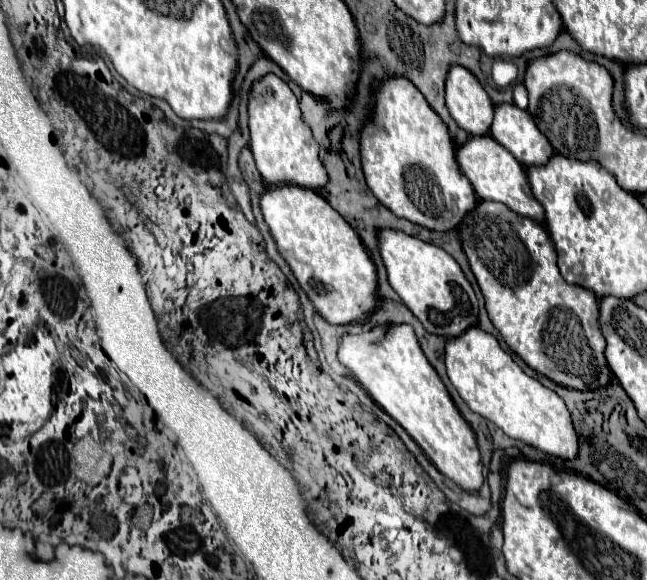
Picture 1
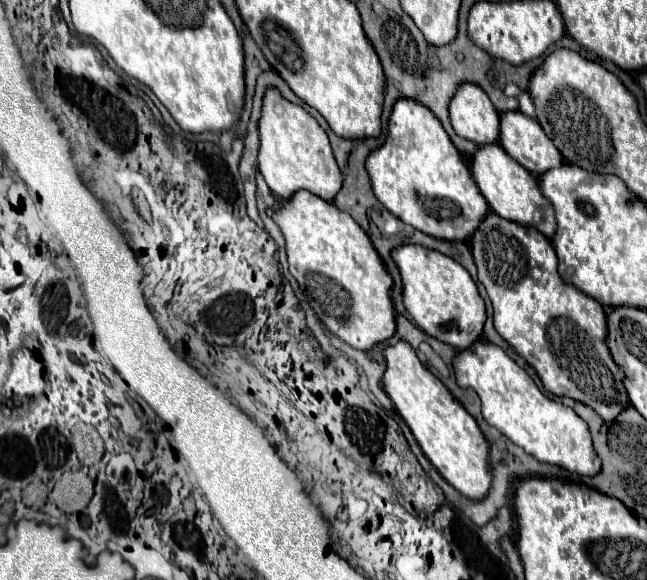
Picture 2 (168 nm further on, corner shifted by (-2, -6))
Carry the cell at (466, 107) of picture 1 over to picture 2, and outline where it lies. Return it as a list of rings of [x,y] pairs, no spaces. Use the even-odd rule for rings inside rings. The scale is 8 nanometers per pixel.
[[[460,84],[450,100],[450,122],[458,136],[484,146],[498,140],[500,114],[476,84]]]

